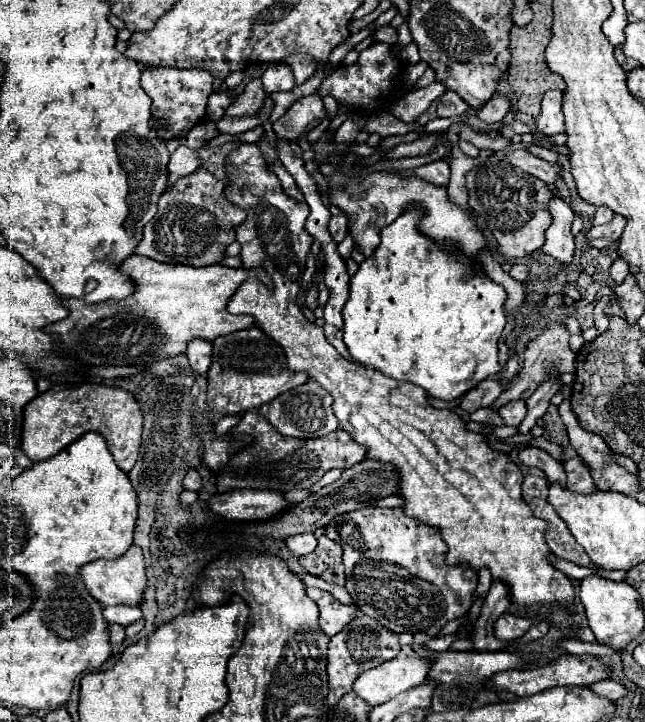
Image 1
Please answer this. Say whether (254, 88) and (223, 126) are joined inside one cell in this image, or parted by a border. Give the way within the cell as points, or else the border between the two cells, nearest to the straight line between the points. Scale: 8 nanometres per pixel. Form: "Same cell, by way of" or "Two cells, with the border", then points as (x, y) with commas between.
Two cells, with the border (226, 114), (233, 117), (258, 116), (258, 114), (260, 114), (261, 112), (261, 109), (263, 108), (265, 99), (268, 98)

